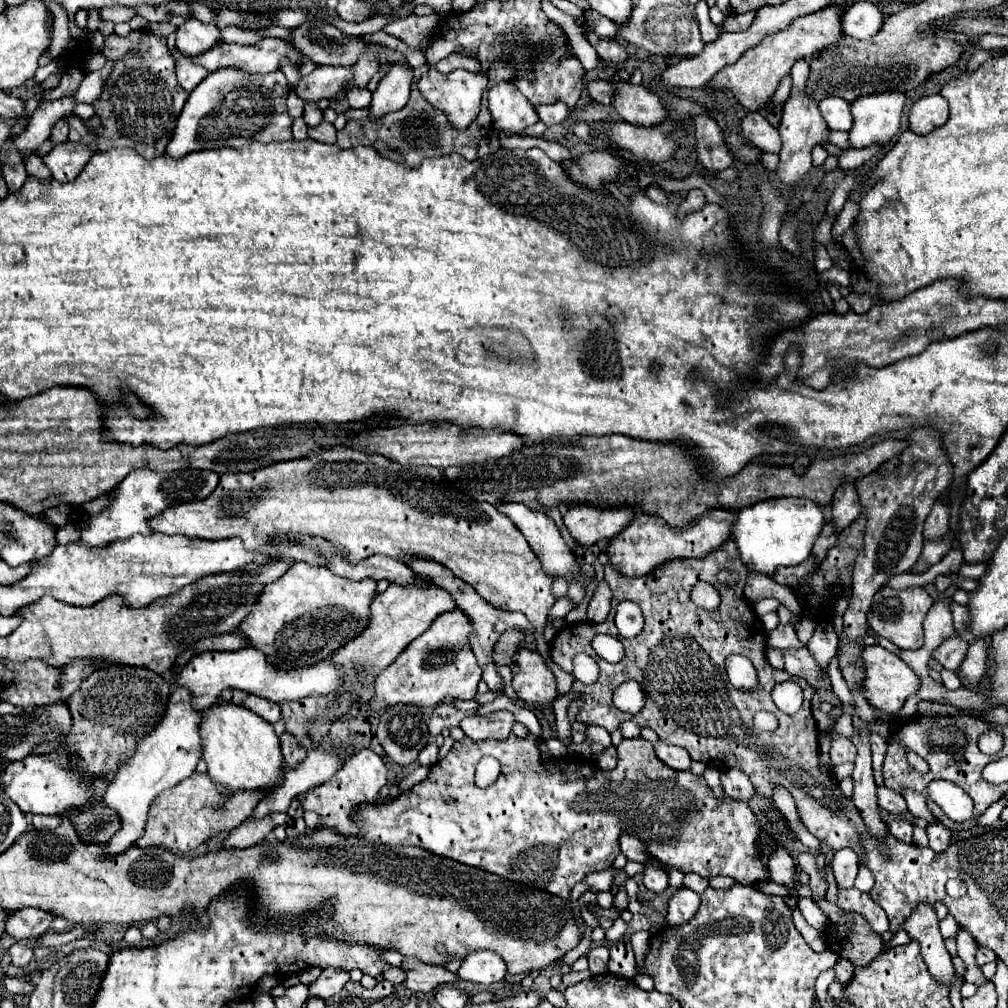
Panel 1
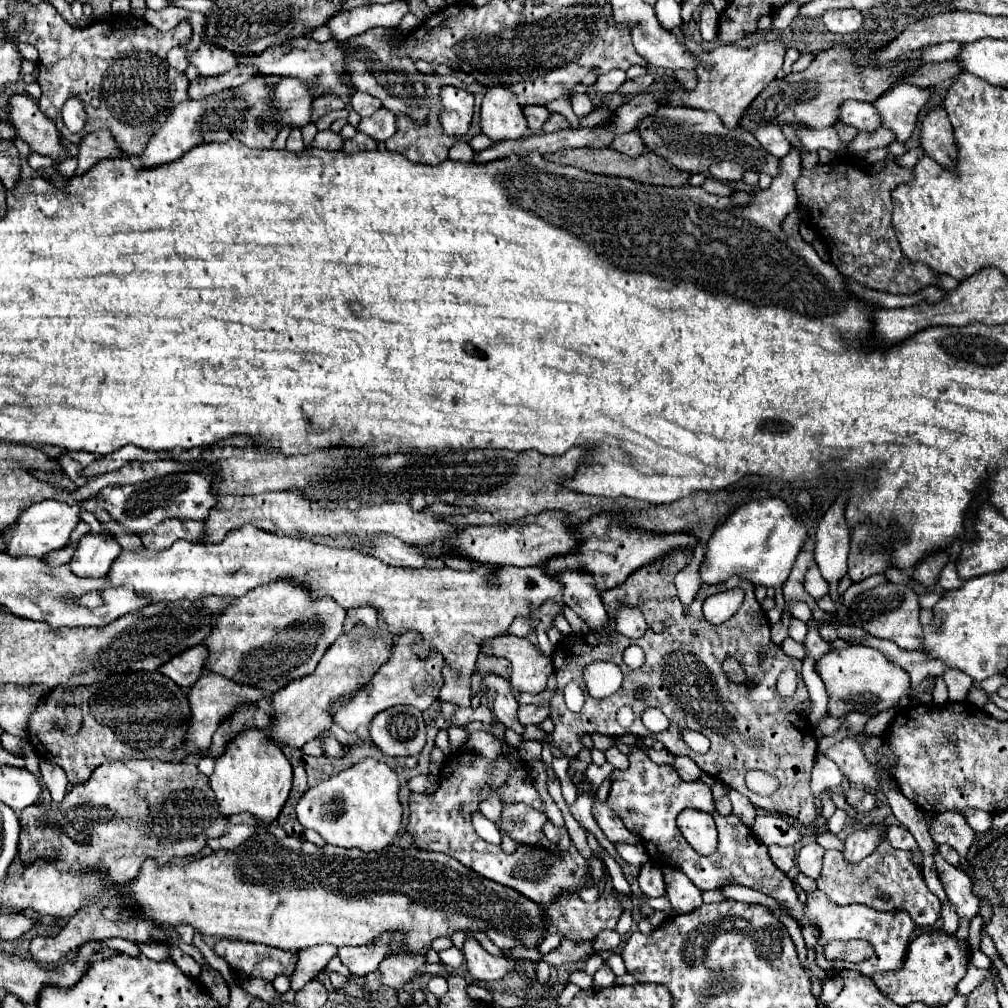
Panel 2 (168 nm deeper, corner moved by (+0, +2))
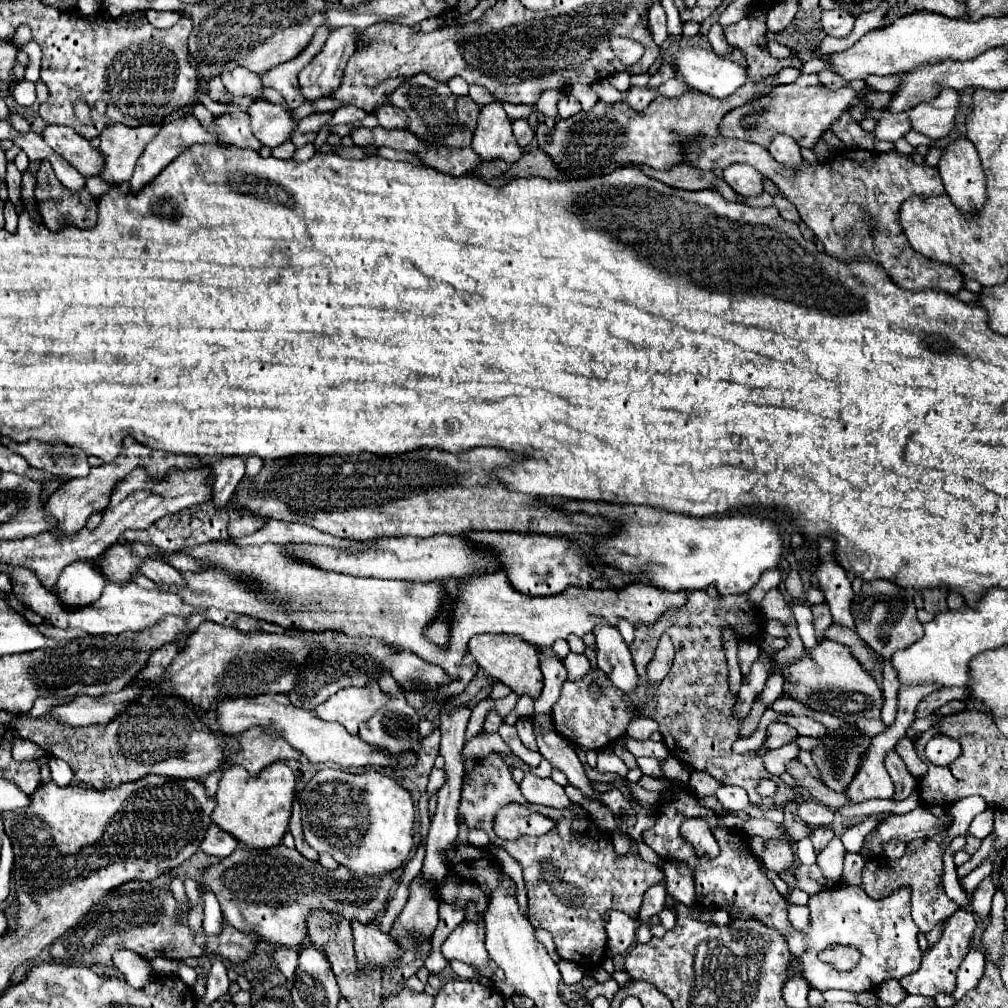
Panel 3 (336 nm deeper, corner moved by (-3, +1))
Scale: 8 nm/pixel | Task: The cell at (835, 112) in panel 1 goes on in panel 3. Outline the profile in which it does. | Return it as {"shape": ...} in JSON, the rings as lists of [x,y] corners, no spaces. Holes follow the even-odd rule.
{"shape":[[[882,111],[882,117],[876,125],[876,139],[880,141],[898,141],[902,139],[908,131],[910,131],[910,119],[906,113],[888,113],[888,111]]]}

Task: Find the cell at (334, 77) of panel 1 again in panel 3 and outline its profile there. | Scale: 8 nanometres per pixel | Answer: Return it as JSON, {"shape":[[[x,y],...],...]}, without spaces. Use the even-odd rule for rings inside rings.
{"shape":[[[256,101],[252,103],[246,113],[250,115],[250,127],[254,137],[266,147],[278,147],[290,137],[290,131],[296,127],[294,119],[282,105]]]}

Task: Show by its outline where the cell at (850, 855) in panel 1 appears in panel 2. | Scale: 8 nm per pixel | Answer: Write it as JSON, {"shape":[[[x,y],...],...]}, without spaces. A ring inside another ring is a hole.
{"shape":[[[871,824],[867,828],[857,828],[845,840],[843,858],[849,864],[861,862],[865,856],[869,856],[875,850],[875,846],[879,844],[879,838],[883,834],[885,834],[885,826],[881,826],[881,824]]]}

